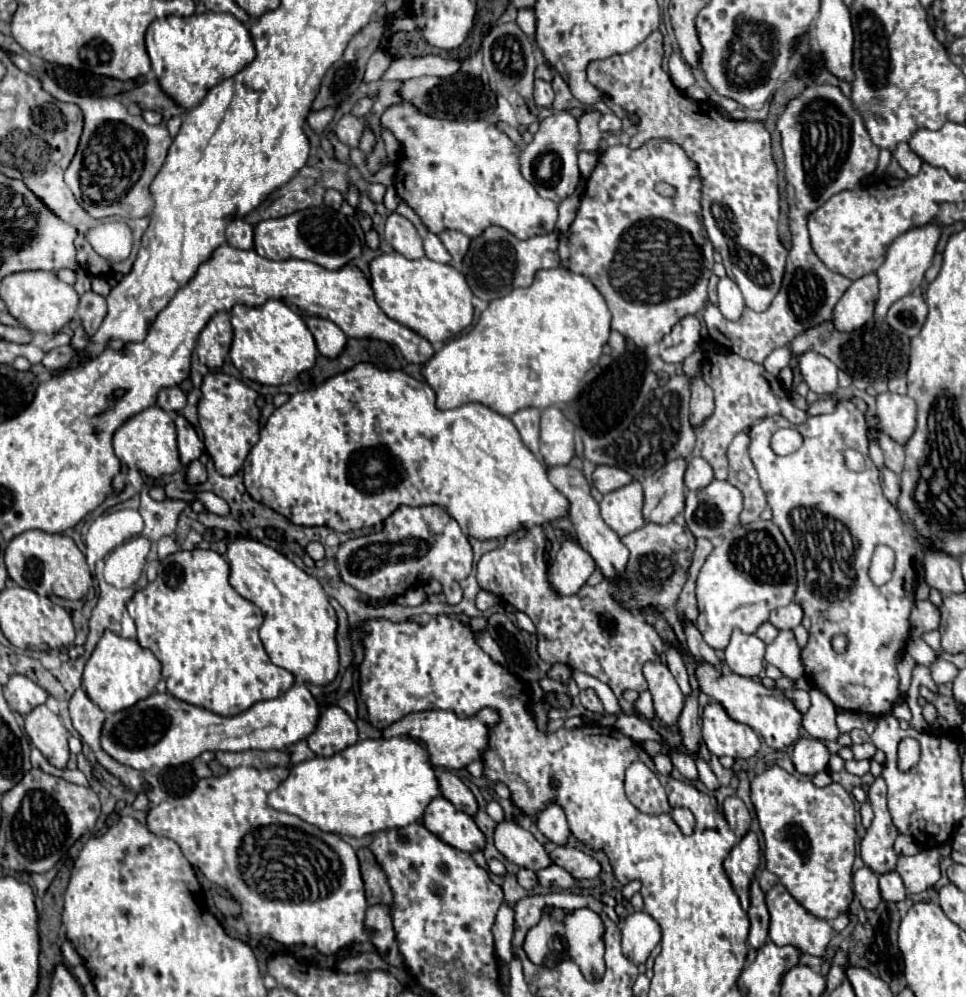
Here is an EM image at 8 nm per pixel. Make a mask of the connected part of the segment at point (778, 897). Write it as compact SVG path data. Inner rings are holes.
M777 883L771 887L771 891L767 893L767 909L771 915L771 927L769 927L769 937L775 945L793 945L797 947L801 953L809 953L809 955L825 955L825 949L829 945L831 939L831 923L825 919L817 919L815 915L811 915L805 907L801 907L789 893L787 889Z

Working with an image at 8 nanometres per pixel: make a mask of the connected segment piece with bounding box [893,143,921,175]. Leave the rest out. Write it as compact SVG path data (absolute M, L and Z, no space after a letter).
M903 143L903 145L897 145L897 149L895 149L895 159L899 161L899 165L909 173L909 175L915 175L915 173L919 173L919 169L921 169L921 159L909 149L909 145L907 143Z

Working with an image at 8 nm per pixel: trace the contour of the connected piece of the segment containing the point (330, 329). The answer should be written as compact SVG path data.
M309 315L309 317L305 317L305 323L311 329L311 333L315 337L315 343L317 343L317 349L319 349L321 355L333 359L343 351L347 335L333 321Z

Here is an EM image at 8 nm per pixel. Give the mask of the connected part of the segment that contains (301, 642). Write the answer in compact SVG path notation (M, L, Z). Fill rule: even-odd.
M237 537L235 541L231 541L227 545L227 561L231 567L231 575L229 575L231 587L241 597L255 603L263 613L263 625L259 629L259 635L261 635L261 641L265 645L269 659L275 665L305 679L307 683L329 685L337 677L337 671L339 671L339 653L337 653L337 641L335 641L337 617L335 617L329 597L325 595L319 581L315 577L307 575L305 571L301 571L293 561L289 561L285 555L277 553L273 547L269 547L257 539L249 539L249 537Z

